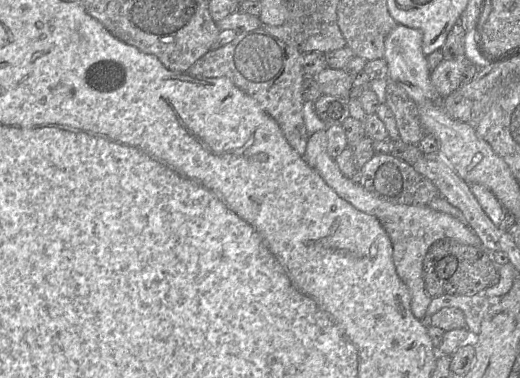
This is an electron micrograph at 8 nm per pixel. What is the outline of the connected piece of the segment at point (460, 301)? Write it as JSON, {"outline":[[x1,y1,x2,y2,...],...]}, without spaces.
{"outline":[[484,294,474,296,443,295,433,298,428,306,426,318,445,307,459,308,465,316,466,329,472,337,480,333,482,320,492,301]]}

